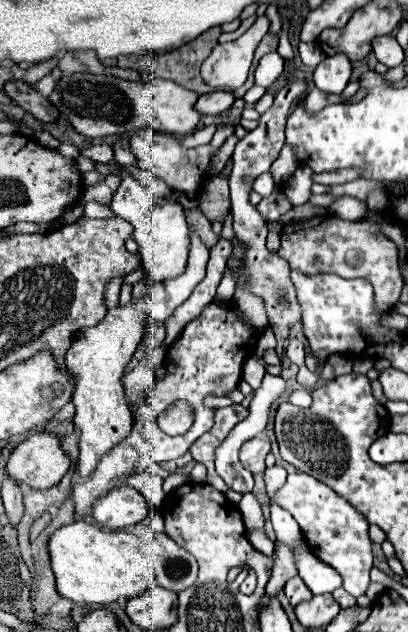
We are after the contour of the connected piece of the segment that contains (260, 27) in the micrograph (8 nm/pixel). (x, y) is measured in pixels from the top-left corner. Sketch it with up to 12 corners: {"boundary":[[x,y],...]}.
{"boundary":[[258,16],[246,34],[217,44],[202,64],[214,90],[240,88],[270,20]]}

